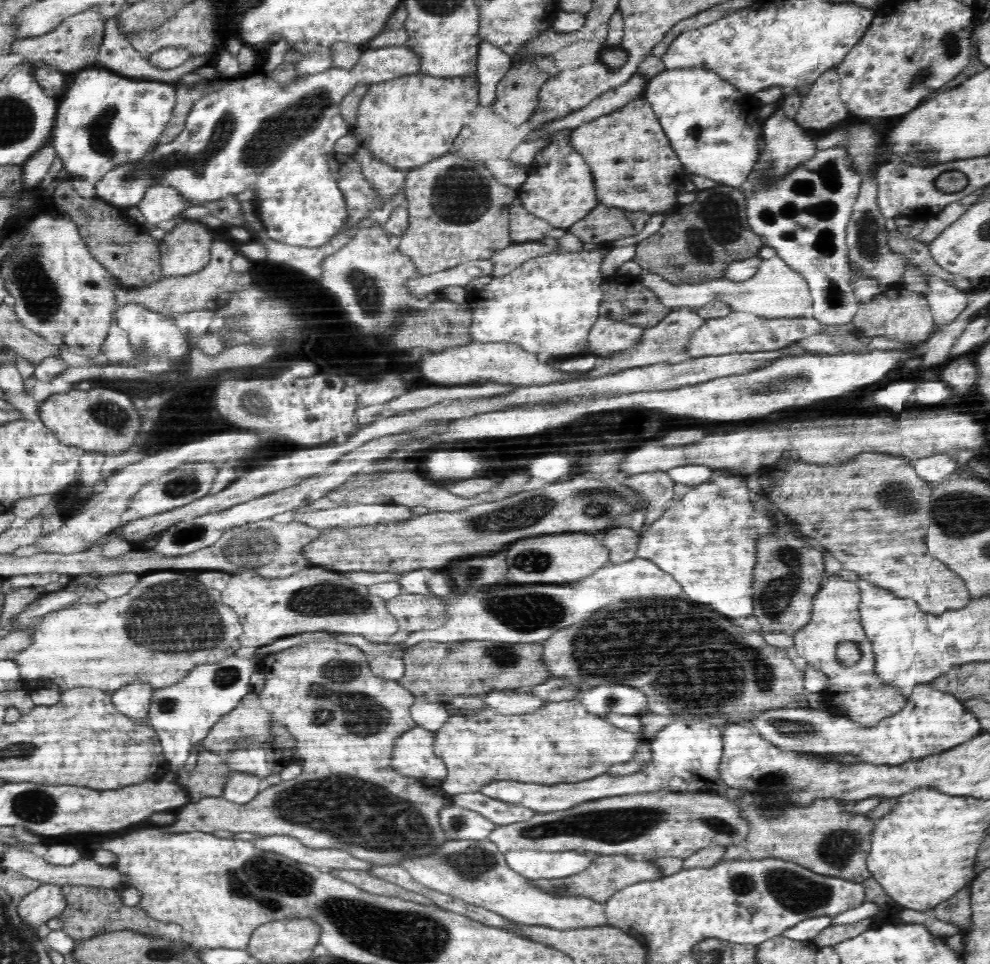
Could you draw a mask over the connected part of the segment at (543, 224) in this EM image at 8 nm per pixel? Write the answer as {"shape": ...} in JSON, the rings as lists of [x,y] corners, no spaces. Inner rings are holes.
{"shape":[[[519,197],[510,204],[510,238],[511,242],[523,243],[528,241],[542,241],[544,238],[559,239],[564,236],[562,228],[553,227],[549,222],[530,214]]]}

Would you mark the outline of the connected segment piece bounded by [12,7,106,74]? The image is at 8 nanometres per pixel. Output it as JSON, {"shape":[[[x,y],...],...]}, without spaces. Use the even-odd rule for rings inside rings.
{"shape":[[[92,7],[65,18],[54,30],[42,36],[18,38],[12,44],[12,53],[20,54],[22,60],[32,62],[34,65],[43,64],[61,73],[70,74],[80,68],[97,64],[105,22],[106,19],[98,11],[98,7]]]}

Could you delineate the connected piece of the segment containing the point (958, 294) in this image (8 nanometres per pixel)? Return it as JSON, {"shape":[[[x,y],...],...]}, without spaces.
{"shape":[[[938,277],[927,278],[928,290],[923,292],[936,324],[946,324],[958,318],[958,314],[968,304],[968,292],[949,286],[946,280]]]}

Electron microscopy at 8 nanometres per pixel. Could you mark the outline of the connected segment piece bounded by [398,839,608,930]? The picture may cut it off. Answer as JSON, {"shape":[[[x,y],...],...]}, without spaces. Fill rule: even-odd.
{"shape":[[[487,839],[448,840],[440,850],[430,854],[430,858],[408,858],[398,865],[402,865],[420,884],[494,912],[510,922],[528,926],[550,926],[558,930],[608,925],[604,903],[585,896],[546,894],[529,884],[526,877],[514,872],[505,861],[505,855]]]}

